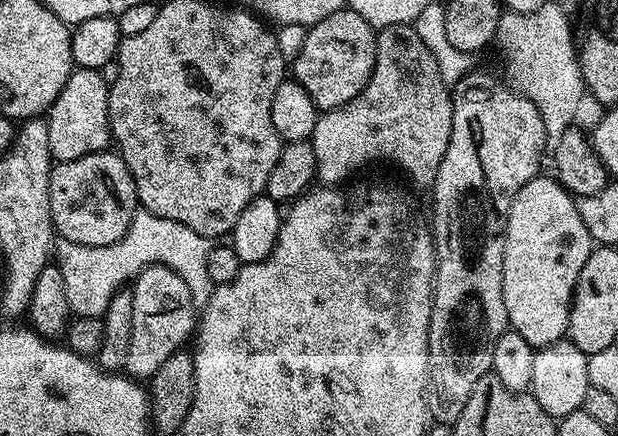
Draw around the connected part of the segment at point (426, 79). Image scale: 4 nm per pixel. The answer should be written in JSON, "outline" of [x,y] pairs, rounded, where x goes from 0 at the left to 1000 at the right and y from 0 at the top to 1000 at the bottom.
{"outline":[[[668,55],[629,57],[628,62],[610,69],[608,83],[612,89],[608,99],[608,135],[605,138],[605,161],[595,181],[595,190],[563,236],[557,236],[542,250],[529,250],[513,271],[510,296],[505,300],[500,321],[505,346],[511,356],[513,413],[523,427],[540,429],[553,420],[558,406],[570,404],[578,388],[589,385],[597,369],[633,369],[634,376],[646,378],[673,422],[689,424],[689,429],[701,427],[702,413],[706,411],[706,392],[718,365],[718,346],[725,346],[725,319],[731,319],[735,225],[731,220],[730,197],[722,195],[718,181],[712,181],[712,154],[706,154],[706,135],[699,126],[699,117],[693,117],[693,108],[680,92],[680,80],[673,80]]]}

